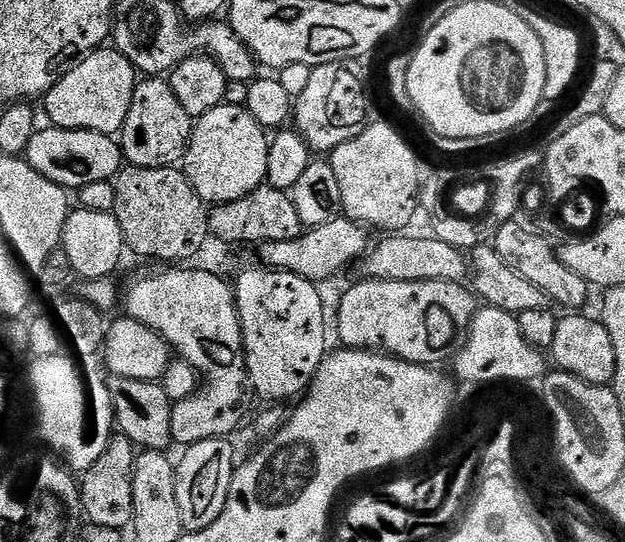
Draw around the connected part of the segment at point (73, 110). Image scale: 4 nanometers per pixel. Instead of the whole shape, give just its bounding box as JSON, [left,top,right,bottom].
[45,49,137,136]

